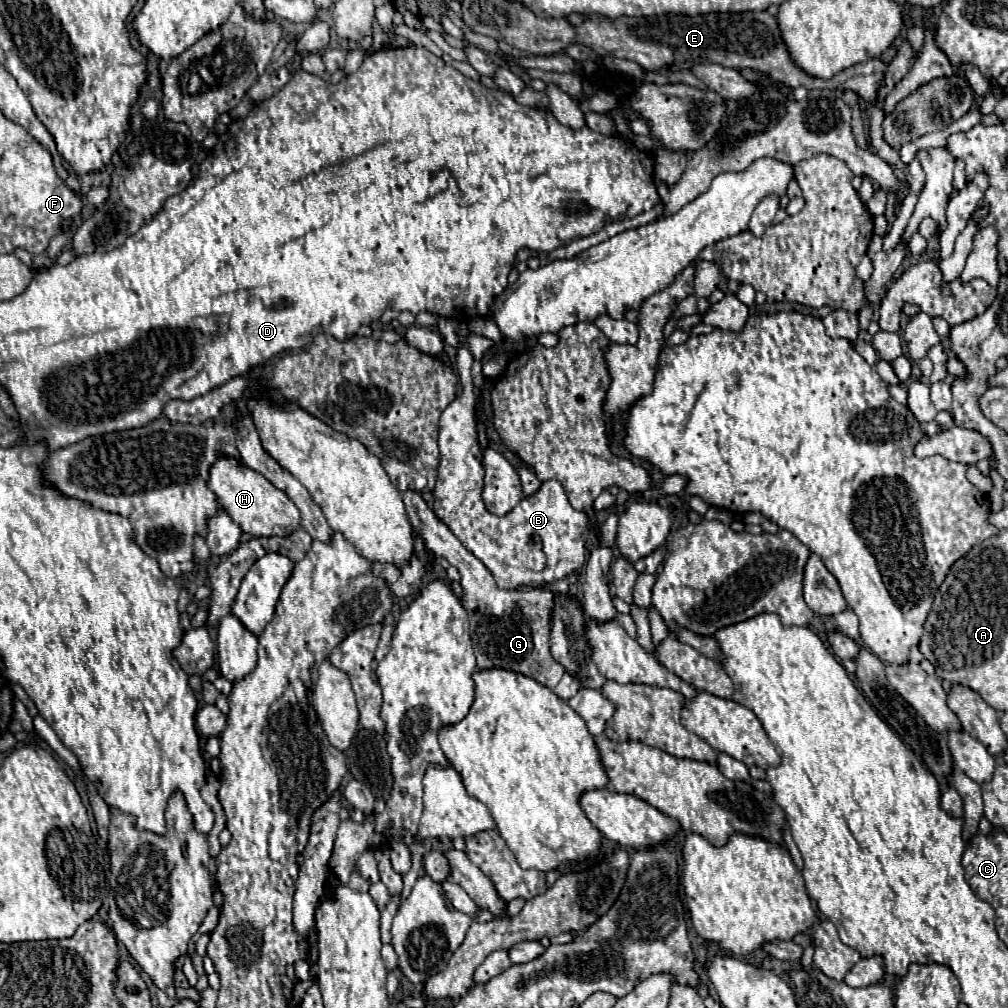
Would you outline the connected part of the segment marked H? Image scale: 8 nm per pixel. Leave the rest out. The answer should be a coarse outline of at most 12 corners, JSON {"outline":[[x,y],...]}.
{"outline":[[220,457],[208,487],[252,537],[300,527],[294,501],[264,475]]}

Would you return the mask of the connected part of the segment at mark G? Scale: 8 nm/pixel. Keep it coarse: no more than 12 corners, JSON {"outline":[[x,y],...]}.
{"outline":[[420,493],[404,505],[426,547],[460,571],[478,669],[554,689],[554,593],[500,589]]}

